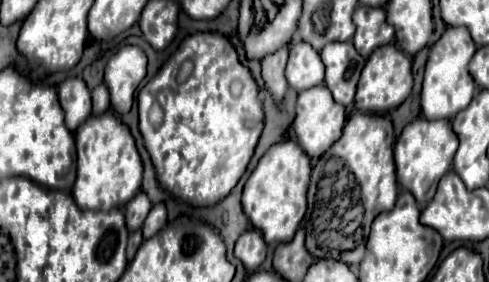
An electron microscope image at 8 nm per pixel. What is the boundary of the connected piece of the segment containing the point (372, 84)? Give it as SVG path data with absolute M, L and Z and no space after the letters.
M384 44L376 48L366 60L366 66L362 68L362 74L360 74L354 104L360 112L366 112L366 114L386 114L406 100L406 96L412 92L412 84L414 84L412 58L396 44Z

